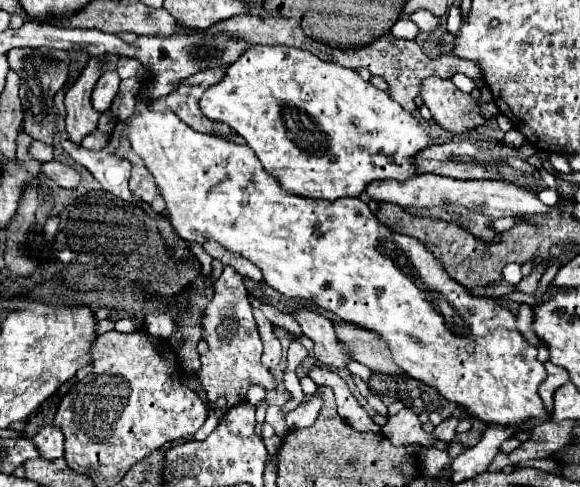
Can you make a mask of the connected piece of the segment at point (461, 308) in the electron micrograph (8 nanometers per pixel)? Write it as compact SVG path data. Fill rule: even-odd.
M142 111L132 119L128 139L156 177L172 227L182 239L200 245L210 239L218 241L228 251L252 261L264 273L264 281L282 295L308 299L348 323L372 329L388 343L394 363L410 377L432 385L444 399L466 407L470 415L488 425L518 427L528 421L552 421L552 413L546 411L538 395L546 369L536 357L538 349L516 329L516 317L494 299L468 293L444 273L440 261L432 253L426 253L426 247L418 239L398 235L380 225L360 197L318 203L284 193L264 173L264 167L248 145L198 133L172 111Z

